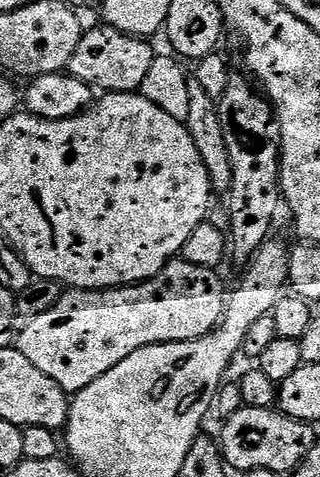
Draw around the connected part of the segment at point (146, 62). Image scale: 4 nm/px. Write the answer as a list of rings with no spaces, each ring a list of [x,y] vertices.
[[[110,26],[103,28],[88,27],[84,31],[81,44],[73,55],[69,67],[70,75],[81,82],[108,92],[139,92],[145,82],[145,74],[149,74],[149,66],[153,66],[157,52],[150,48],[146,39],[130,36]]]

